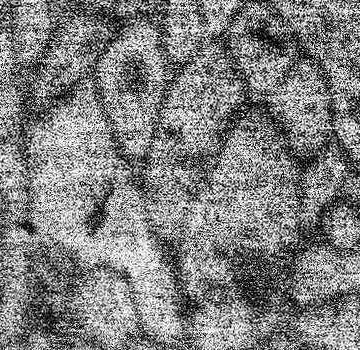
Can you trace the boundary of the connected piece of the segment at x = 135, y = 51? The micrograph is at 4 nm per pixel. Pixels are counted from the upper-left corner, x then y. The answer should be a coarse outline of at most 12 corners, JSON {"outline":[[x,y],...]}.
{"outline":[[130,19],[101,55],[115,147],[144,165],[163,110],[154,21]]}

